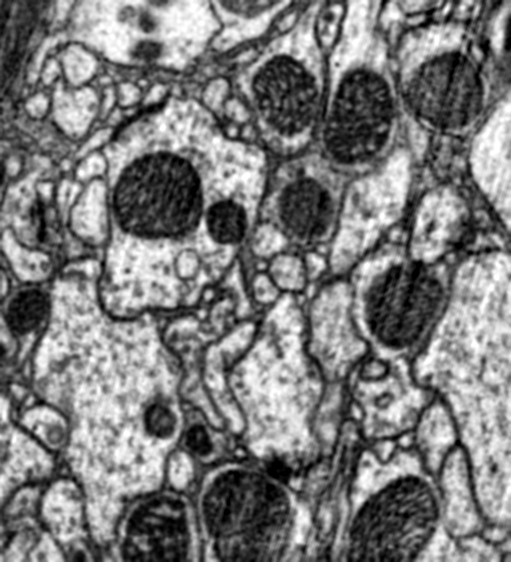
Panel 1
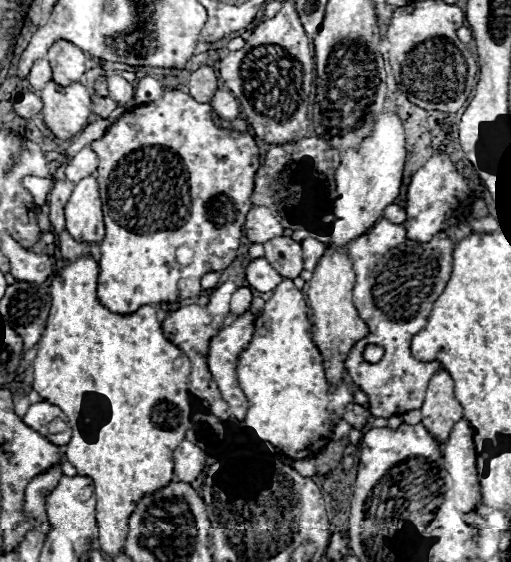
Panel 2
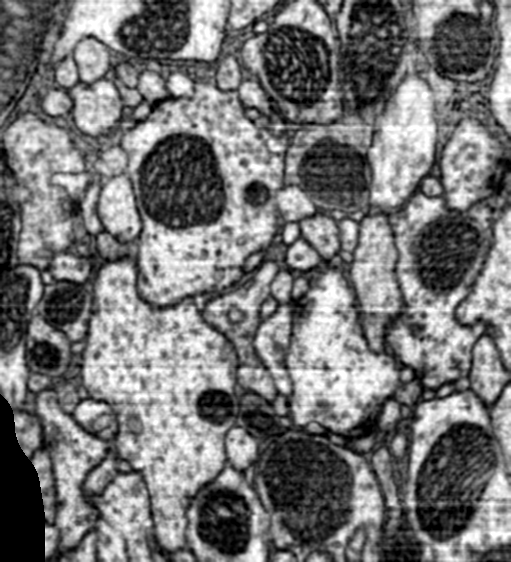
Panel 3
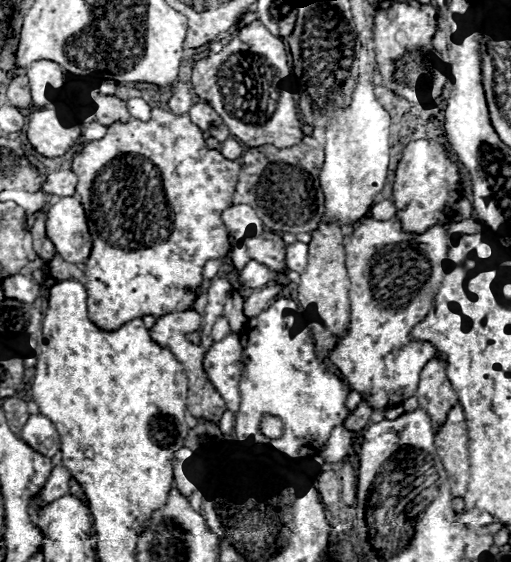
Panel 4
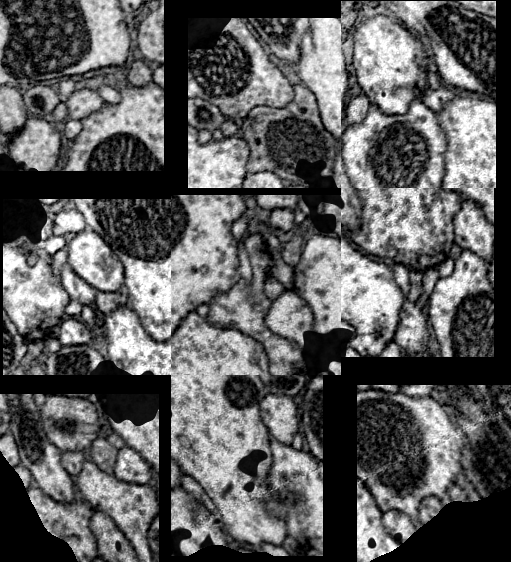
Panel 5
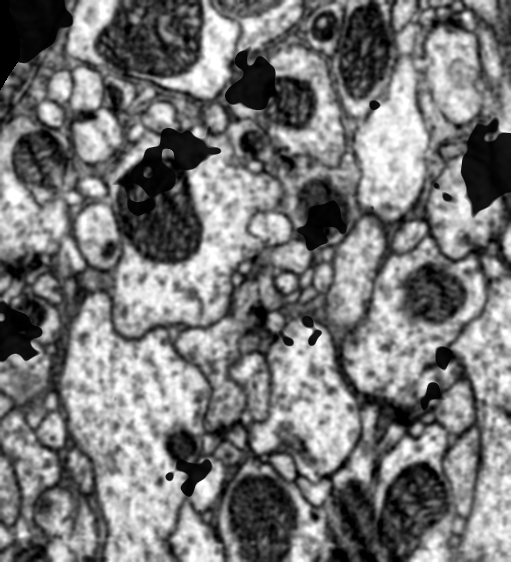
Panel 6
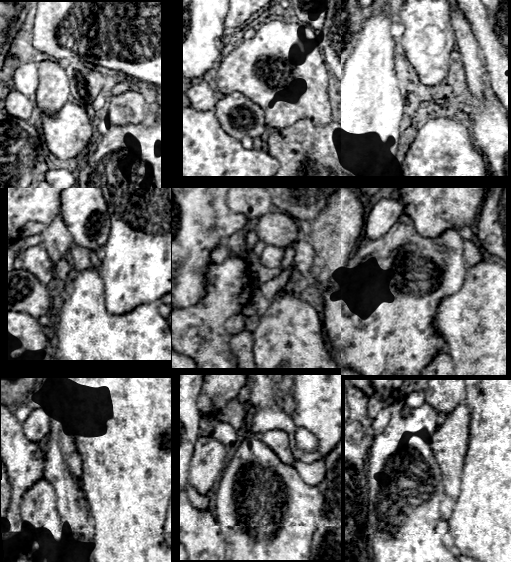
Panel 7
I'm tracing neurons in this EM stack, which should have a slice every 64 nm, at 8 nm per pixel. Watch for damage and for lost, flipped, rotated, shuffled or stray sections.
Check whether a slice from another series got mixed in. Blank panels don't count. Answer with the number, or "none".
none

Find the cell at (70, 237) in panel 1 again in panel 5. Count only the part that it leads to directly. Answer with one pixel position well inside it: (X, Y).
(107, 303)

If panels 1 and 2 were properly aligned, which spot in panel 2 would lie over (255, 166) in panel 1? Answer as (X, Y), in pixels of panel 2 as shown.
(248, 153)

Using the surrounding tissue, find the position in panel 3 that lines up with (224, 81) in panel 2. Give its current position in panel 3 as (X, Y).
(250, 66)

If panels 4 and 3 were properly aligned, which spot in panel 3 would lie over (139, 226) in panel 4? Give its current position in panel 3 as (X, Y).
(187, 206)

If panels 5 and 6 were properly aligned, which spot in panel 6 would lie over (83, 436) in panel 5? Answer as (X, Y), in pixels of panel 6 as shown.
(25, 381)

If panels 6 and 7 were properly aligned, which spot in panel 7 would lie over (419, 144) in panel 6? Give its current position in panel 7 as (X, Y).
(393, 112)

